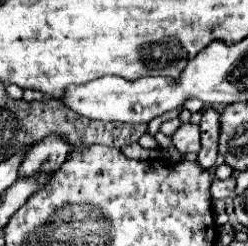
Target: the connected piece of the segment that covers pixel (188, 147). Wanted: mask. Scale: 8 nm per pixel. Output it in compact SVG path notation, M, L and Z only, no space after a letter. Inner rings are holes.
M185 123L181 125L175 135L171 137L173 139L173 145L181 151L181 153L197 153L201 149L201 141L199 141L199 127L197 125L191 125L191 123Z

